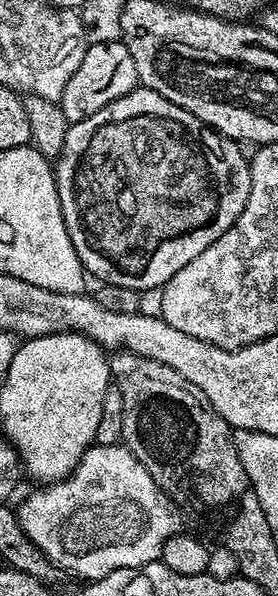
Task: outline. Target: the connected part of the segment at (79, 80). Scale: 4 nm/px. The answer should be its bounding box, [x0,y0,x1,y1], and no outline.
[58,40,139,123]

